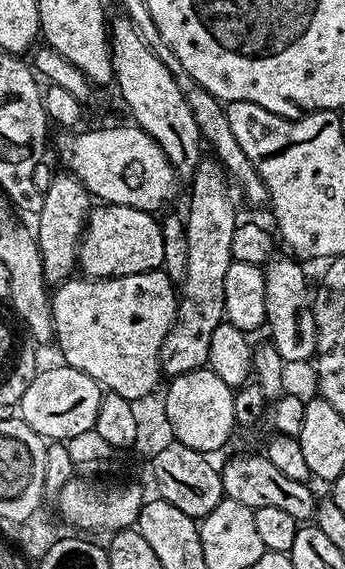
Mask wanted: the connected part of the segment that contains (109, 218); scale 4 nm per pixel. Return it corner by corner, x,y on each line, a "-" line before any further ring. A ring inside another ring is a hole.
100,203
92,207
79,242
78,271
93,280
108,280
162,269
165,249
160,221
155,219
152,213
133,206

